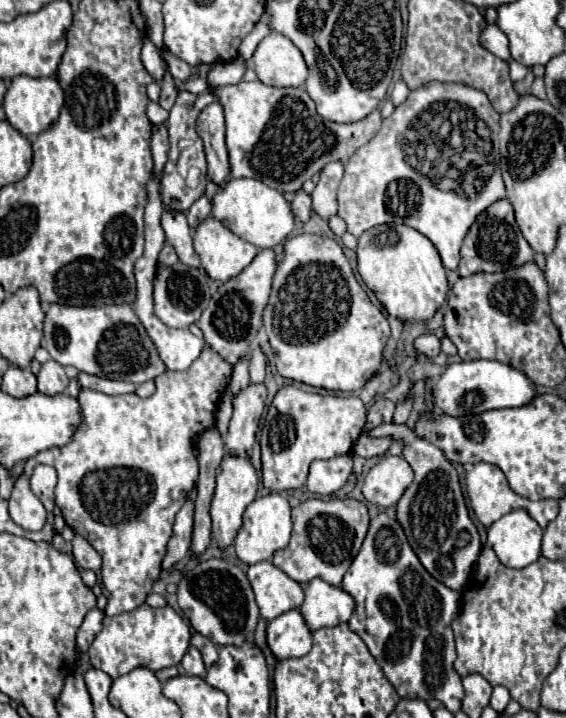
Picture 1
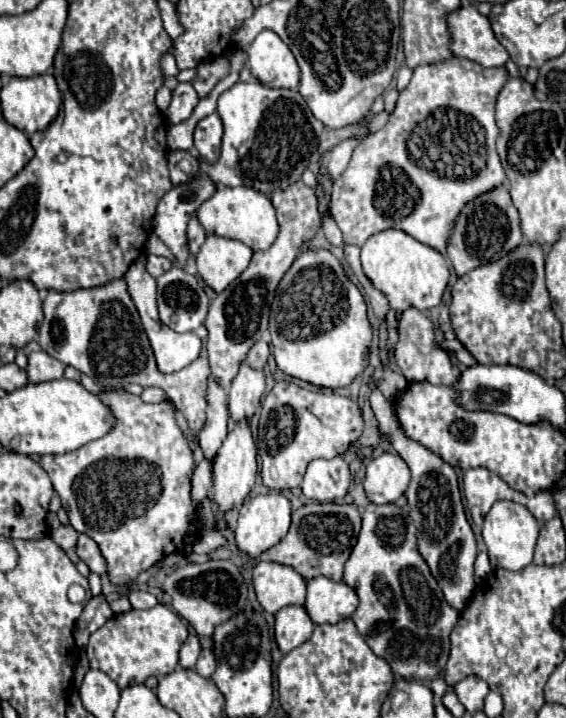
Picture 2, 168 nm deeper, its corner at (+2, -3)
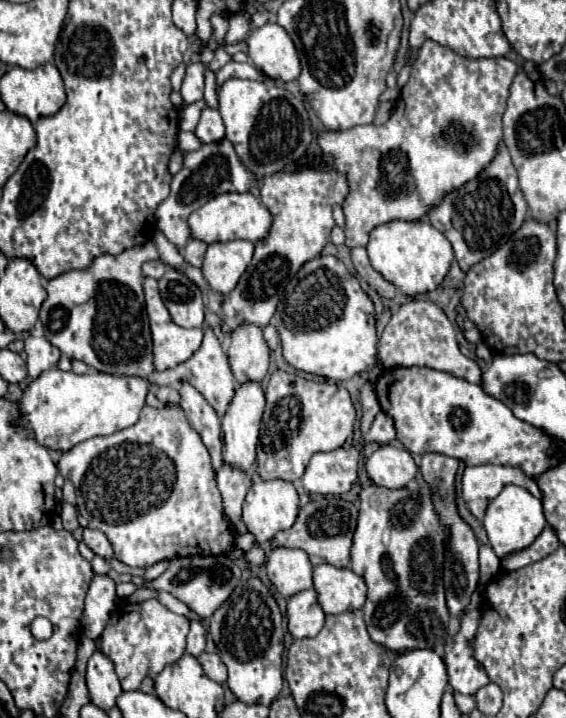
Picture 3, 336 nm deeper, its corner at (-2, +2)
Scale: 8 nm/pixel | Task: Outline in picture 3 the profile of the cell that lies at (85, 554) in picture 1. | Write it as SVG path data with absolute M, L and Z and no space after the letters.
M85 528L85 532L83 532L83 542L85 542L97 556L101 556L101 558L105 558L105 560L113 560L113 558L115 558L115 556L113 556L113 548L111 548L111 544L109 544L109 540L107 540L107 536L105 536L103 532Z

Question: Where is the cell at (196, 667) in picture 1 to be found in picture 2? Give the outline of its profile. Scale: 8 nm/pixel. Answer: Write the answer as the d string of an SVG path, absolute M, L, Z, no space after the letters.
M191 633L187 637L187 641L183 643L181 647L181 655L179 655L179 665L185 667L185 669L193 669L197 659L199 659L199 653L201 653L201 645L199 645L199 637L195 633Z

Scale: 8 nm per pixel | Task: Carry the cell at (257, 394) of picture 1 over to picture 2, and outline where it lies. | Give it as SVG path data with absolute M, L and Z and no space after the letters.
M247 361L241 363L235 379L229 387L229 413L233 421L251 419L257 405L261 405L261 395L265 393L265 373L249 367Z

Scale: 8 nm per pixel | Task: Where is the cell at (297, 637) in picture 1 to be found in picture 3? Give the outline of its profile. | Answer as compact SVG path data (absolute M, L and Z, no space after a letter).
M305 590L287 602L287 628L293 638L311 638L319 634L325 622L325 612L317 602L315 590Z

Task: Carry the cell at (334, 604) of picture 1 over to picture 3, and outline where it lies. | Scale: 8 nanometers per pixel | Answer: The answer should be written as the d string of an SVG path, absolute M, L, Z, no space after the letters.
M319 564L313 568L313 582L319 606L325 614L355 612L365 604L367 586L363 578L349 568Z

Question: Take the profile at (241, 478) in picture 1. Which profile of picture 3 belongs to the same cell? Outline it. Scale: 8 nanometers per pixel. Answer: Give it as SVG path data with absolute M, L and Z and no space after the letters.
M247 382L243 386L237 386L235 396L229 404L229 410L225 412L221 420L221 436L223 436L223 462L239 468L243 472L251 472L255 464L255 448L259 442L259 426L261 426L261 414L265 408L265 394L261 384Z

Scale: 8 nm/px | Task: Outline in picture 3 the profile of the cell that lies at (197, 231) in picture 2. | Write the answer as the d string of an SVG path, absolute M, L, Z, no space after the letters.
M191 238L189 244L185 246L185 260L197 268L201 268L201 262L203 262L203 254L207 250L207 244L199 238Z

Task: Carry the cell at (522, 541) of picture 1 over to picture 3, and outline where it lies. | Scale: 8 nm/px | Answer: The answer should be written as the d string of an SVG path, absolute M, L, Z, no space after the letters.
M505 486L501 494L491 500L487 514L485 514L485 530L489 536L489 542L499 558L507 558L513 552L525 550L527 546L533 544L533 540L541 534L541 530L547 526L545 514L543 514L543 504L539 498L523 490L521 486Z

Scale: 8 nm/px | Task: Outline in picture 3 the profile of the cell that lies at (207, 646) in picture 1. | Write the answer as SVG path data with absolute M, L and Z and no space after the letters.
M203 652L197 660L199 660L199 664L201 664L203 670L205 670L205 674L207 674L211 680L215 680L215 682L219 682L219 684L223 684L223 682L227 680L227 668L223 666L221 658L217 656L217 652L213 652L213 654Z

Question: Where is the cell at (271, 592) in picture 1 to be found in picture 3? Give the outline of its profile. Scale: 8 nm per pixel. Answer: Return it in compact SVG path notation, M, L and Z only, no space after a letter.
M275 548L269 554L265 568L271 584L283 598L291 598L293 594L313 588L313 566L303 550Z

